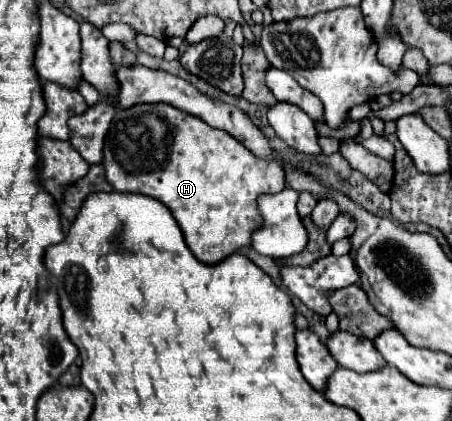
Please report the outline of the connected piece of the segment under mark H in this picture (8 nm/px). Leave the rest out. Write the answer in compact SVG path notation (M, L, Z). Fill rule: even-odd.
M137 104L117 110L103 146L103 168L107 182L117 192L139 192L163 202L183 230L189 250L205 264L217 264L241 246L249 246L251 230L261 224L255 206L257 196L285 188L285 170L279 162L257 158L225 130L213 128L169 104Z

